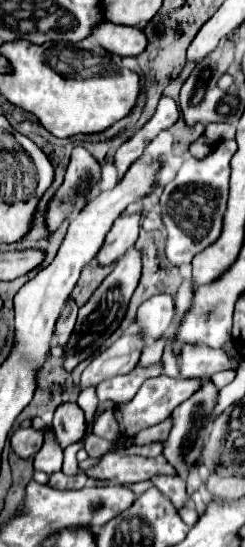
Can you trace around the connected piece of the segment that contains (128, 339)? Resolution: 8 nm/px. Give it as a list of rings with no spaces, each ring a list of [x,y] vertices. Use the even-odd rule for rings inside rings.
[[[125,332],[119,340],[115,340],[109,348],[93,358],[81,376],[81,384],[93,386],[101,384],[105,378],[129,374],[129,370],[137,366],[143,346],[141,332]]]

